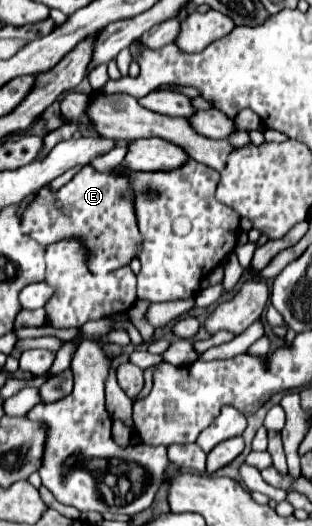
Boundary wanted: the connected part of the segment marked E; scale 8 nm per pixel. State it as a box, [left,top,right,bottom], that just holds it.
[20,165,138,273]

